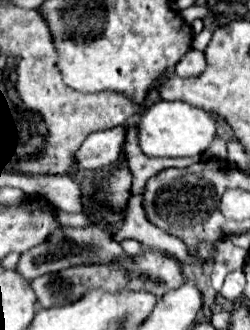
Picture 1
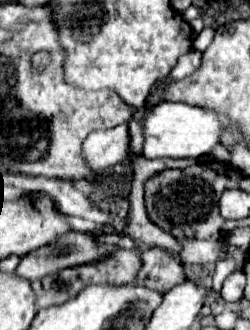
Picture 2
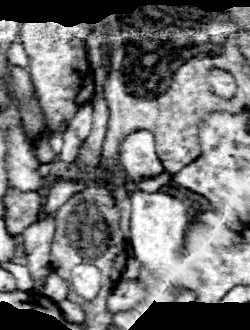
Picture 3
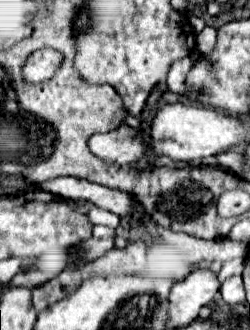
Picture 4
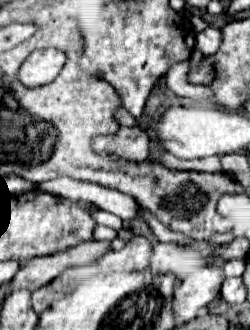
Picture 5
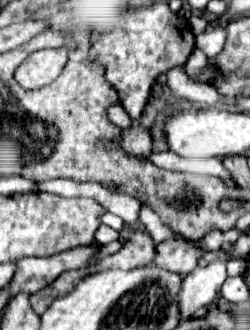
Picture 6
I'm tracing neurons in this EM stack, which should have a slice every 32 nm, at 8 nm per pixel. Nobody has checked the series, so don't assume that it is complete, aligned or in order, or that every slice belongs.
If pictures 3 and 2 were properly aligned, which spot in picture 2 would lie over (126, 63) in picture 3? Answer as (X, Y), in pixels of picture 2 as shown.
(18, 158)

